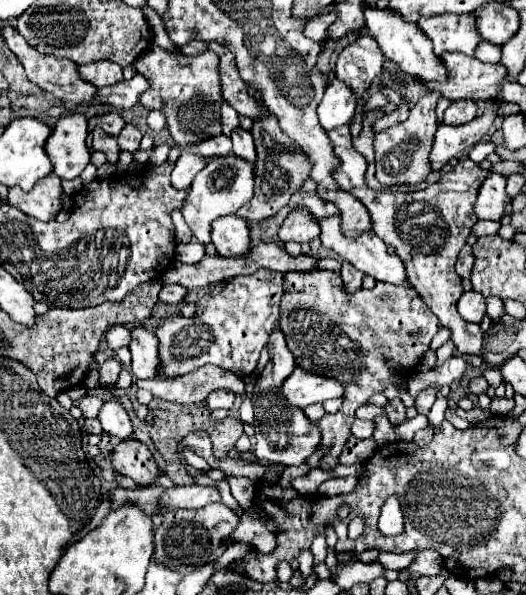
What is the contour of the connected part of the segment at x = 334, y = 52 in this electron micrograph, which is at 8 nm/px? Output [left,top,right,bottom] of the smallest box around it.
[318,34,356,82]

